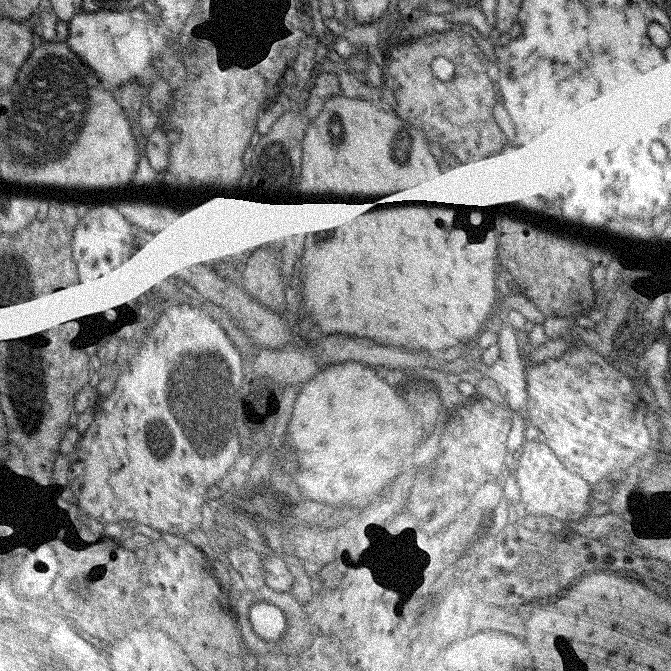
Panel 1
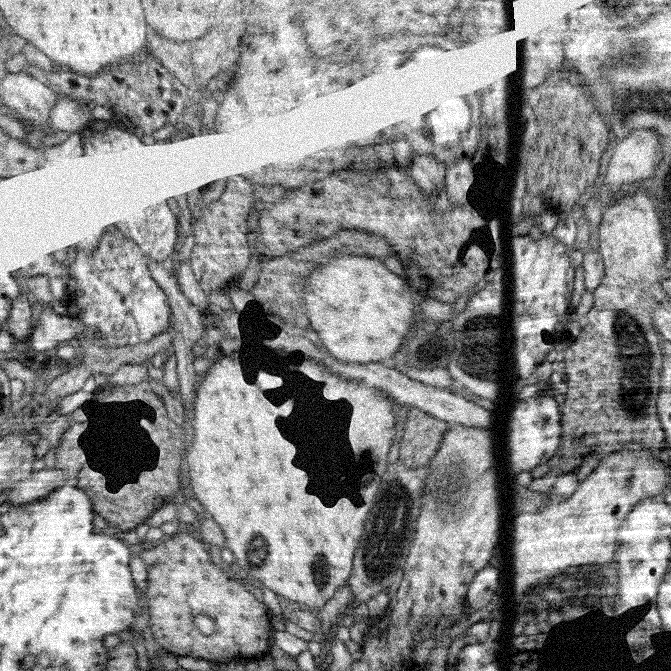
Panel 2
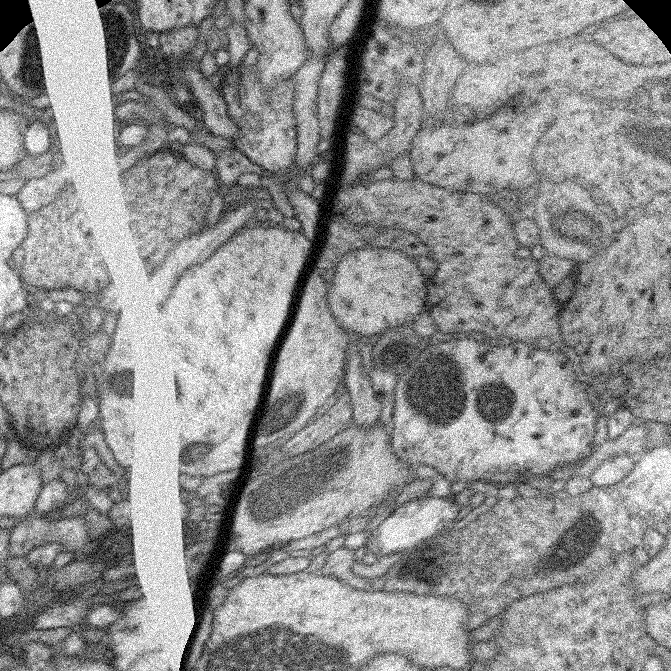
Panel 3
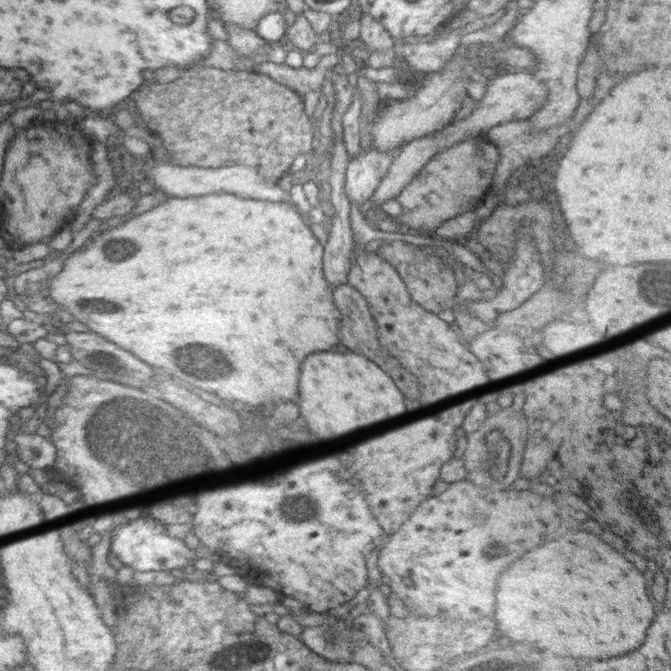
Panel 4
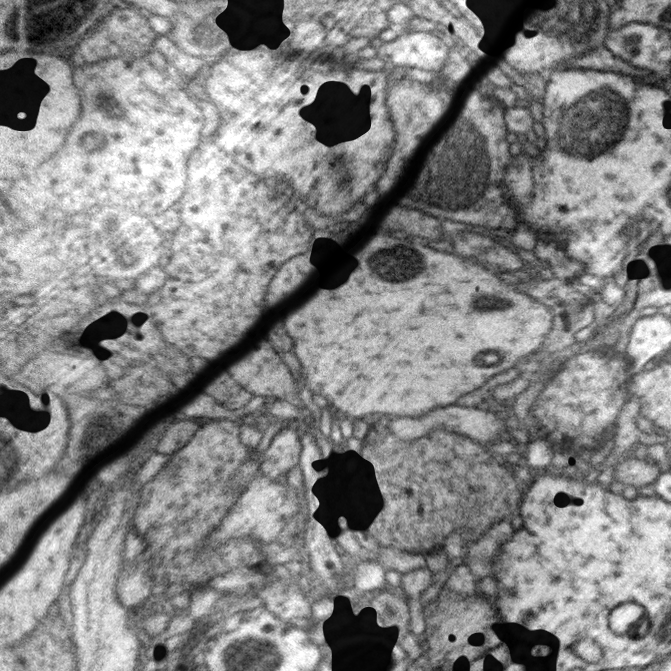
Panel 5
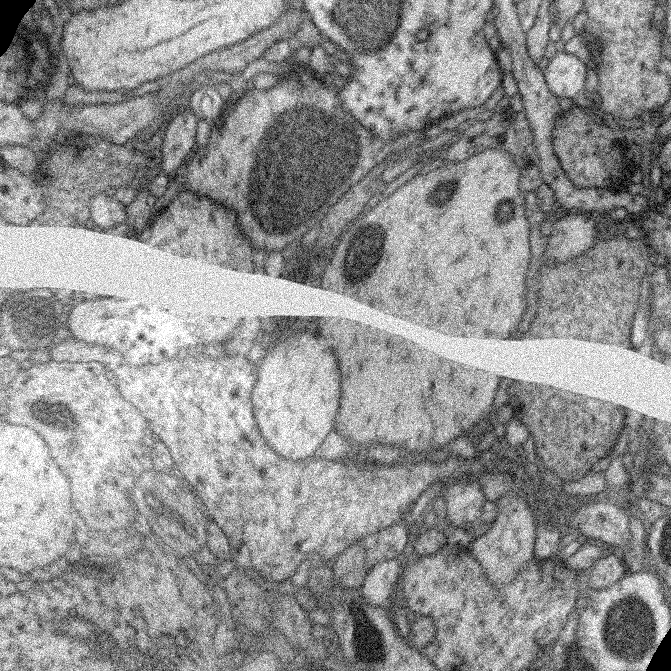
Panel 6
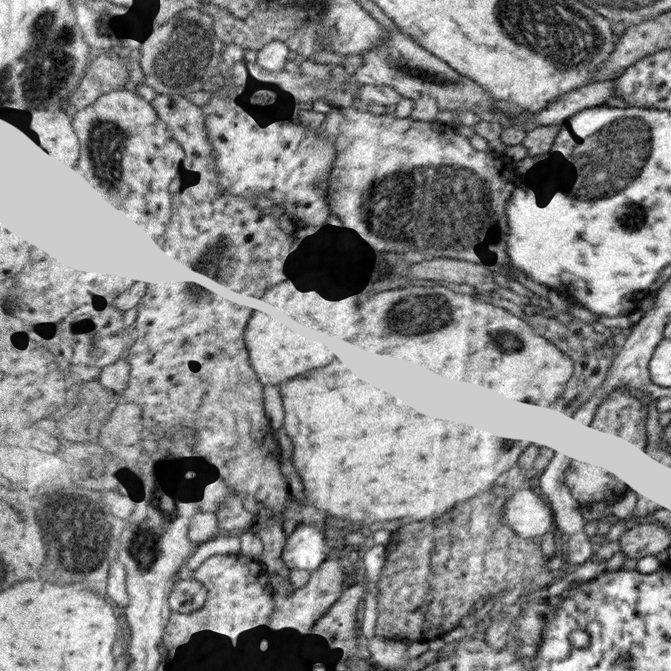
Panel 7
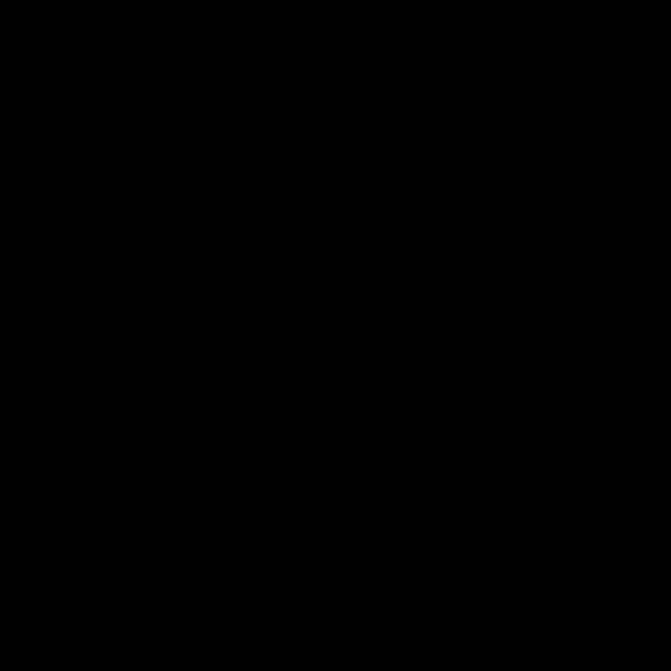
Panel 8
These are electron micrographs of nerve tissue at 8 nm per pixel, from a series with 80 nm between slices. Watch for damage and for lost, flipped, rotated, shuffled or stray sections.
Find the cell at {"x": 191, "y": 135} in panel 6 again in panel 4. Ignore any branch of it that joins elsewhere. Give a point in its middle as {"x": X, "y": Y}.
{"x": 144, "y": 543}

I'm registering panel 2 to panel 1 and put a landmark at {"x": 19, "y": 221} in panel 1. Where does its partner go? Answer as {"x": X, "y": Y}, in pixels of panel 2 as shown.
{"x": 615, "y": 466}

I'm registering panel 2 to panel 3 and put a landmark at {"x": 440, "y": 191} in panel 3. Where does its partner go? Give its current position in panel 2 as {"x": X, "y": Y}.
{"x": 309, "y": 184}

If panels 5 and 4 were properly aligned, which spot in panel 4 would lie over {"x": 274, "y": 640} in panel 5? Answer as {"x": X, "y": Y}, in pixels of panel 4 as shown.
{"x": 390, "y": 6}

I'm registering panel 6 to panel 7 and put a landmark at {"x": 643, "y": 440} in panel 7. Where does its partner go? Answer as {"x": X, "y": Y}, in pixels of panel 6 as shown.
{"x": 605, "y": 133}

